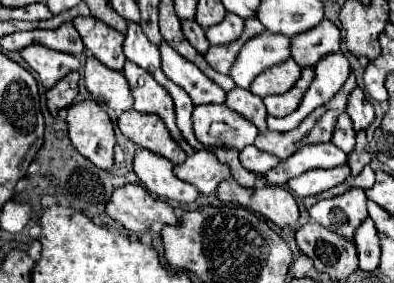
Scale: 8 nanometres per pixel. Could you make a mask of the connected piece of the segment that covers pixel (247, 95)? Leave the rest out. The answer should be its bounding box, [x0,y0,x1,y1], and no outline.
[224,88,266,132]

